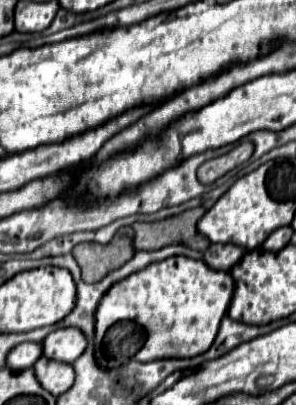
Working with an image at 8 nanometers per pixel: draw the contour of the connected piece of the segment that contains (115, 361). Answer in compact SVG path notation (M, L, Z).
M172 256L162 262L152 262L128 278L112 284L98 308L94 310L94 356L106 370L114 370L128 360L152 362L162 358L192 358L206 352L216 334L222 316L226 314L234 292L234 280L228 272L212 270L202 260Z

